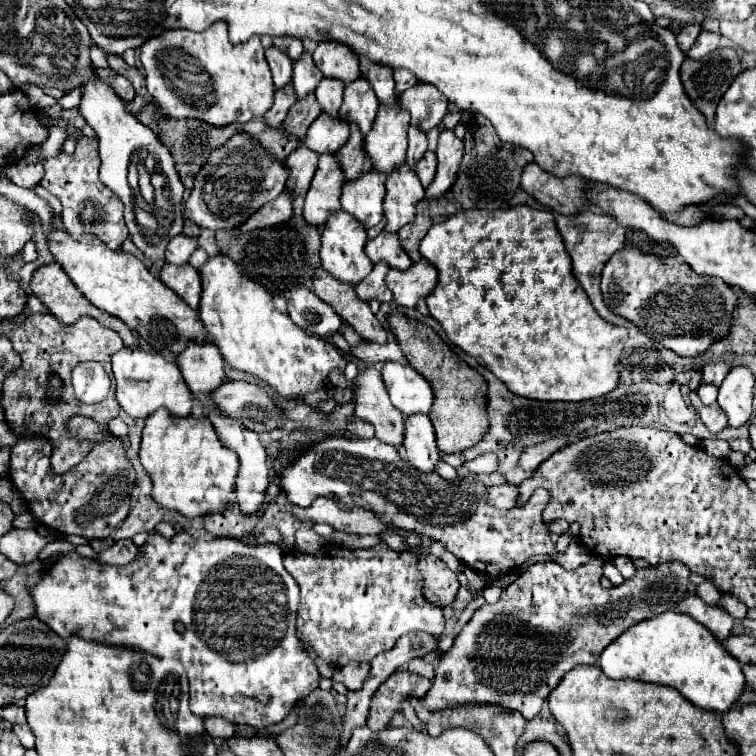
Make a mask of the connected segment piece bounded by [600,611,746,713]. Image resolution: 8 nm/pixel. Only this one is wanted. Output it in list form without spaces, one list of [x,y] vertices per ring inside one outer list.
[[[666,611],[634,625],[634,629],[626,629],[614,645],[604,649],[600,669],[610,679],[636,679],[674,687],[696,707],[718,713],[728,711],[746,687],[740,663],[724,649],[724,645],[718,643],[702,623],[674,611]]]

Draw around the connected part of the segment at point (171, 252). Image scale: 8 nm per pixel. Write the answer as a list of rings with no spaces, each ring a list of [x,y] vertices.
[[[180,233],[180,235],[176,235],[168,241],[166,261],[174,263],[174,265],[184,265],[184,263],[188,263],[188,257],[192,255],[192,251],[196,247],[198,247],[198,243],[196,243],[194,237],[188,237],[188,235]]]

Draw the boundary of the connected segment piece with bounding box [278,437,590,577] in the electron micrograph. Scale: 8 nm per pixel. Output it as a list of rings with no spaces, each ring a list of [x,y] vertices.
[[[330,437],[318,445],[314,445],[308,453],[302,453],[290,467],[280,471],[280,483],[284,487],[286,499],[292,501],[298,507],[310,507],[314,499],[328,497],[342,503],[342,509],[354,509],[362,507],[366,511],[374,511],[386,525],[414,531],[434,543],[440,543],[446,547],[452,555],[456,555],[464,565],[472,567],[474,571],[498,577],[504,573],[510,573],[518,569],[522,563],[526,563],[532,555],[548,555],[550,561],[562,565],[564,569],[576,569],[582,563],[590,559],[590,551],[582,545],[580,539],[574,539],[564,553],[556,551],[556,545],[552,543],[550,531],[542,523],[542,509],[546,507],[548,493],[546,489],[538,489],[524,507],[516,507],[510,511],[496,509],[486,499],[486,485],[476,479],[456,479],[446,481],[438,473],[424,473],[416,467],[412,467],[408,461],[402,459],[398,449],[392,445],[378,441],[378,439],[344,439],[344,437]]]

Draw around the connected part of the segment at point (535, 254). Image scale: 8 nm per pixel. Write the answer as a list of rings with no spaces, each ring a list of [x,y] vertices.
[[[518,205],[512,209],[496,209],[494,213],[478,211],[478,209],[462,211],[462,213],[456,213],[454,217],[448,217],[446,221],[442,221],[438,225],[432,225],[420,243],[420,253],[424,259],[428,259],[438,269],[438,285],[426,297],[426,305],[428,305],[430,315],[442,325],[442,329],[446,331],[448,339],[454,345],[458,345],[470,357],[480,359],[512,393],[526,397],[526,399],[538,399],[538,401],[586,401],[586,399],[596,399],[600,395],[606,395],[618,385],[616,363],[622,355],[624,343],[628,339],[628,331],[626,331],[626,327],[616,327],[616,325],[604,321],[592,309],[588,295],[584,293],[584,289],[580,287],[580,283],[572,275],[570,255],[564,249],[564,241],[562,241],[558,229],[554,225],[554,215],[550,211],[534,209],[528,205]]]

